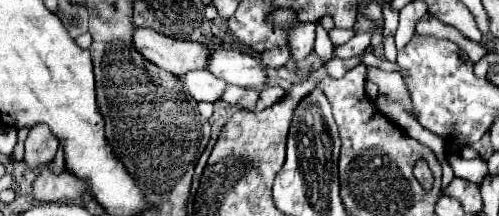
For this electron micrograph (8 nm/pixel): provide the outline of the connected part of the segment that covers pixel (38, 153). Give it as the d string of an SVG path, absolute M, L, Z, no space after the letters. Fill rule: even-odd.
M47 125L33 127L25 141L25 163L29 169L41 169L43 165L49 165L59 149L57 139L53 139L53 133Z

